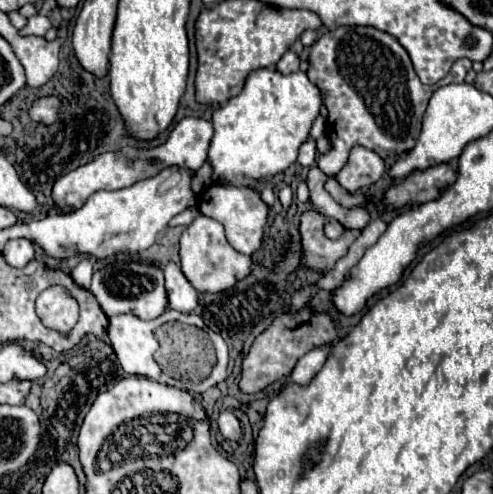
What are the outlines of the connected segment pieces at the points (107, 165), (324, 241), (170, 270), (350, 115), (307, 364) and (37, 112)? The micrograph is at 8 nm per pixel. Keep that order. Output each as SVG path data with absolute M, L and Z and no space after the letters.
M185 117L171 129L165 143L161 143L161 145L155 145L149 149L123 147L119 151L105 151L103 155L95 155L95 159L91 159L91 163L85 163L83 167L77 167L75 171L61 175L53 183L51 197L59 209L65 209L65 207L79 209L93 193L97 193L101 189L115 191L115 189L131 187L137 181L157 175L159 171L165 171L167 167L187 167L193 173L207 161L207 149L209 149L211 137L213 137L213 127L209 121L199 119L199 117Z
M315 207L305 211L299 221L299 235L301 235L301 259L313 271L327 273L335 263L347 255L349 245L361 235L359 229L343 229L339 239L329 239L323 231L325 215Z
M167 263L163 275L165 275L165 291L169 301L167 307L181 313L191 313L197 307L197 291L185 279L181 267L177 263Z
M339 27L335 31L323 33L317 39L317 43L311 45L309 69L307 69L307 77L311 79L311 83L315 83L319 87L319 91L323 95L323 103L329 111L327 113L327 137L331 141L331 149L329 149L329 153L319 157L319 161L317 161L319 169L327 175L339 173L341 167L345 165L353 145L369 147L371 151L375 151L381 157L387 157L389 153L401 155L401 153L411 151L411 147L415 145L415 141L421 133L421 119L423 119L427 101L433 95L433 91L437 91L441 85L461 83L463 75L469 69L471 69L471 61L459 59L457 65L451 67L447 77L443 77L439 83L427 87L415 75L407 51L389 33L383 33L373 27Z
M329 347L313 349L313 351L309 351L307 355L303 355L303 357L297 361L295 369L291 371L291 381L297 383L297 385L301 385L301 387L305 387L305 385L317 375L317 371L323 367L327 355L329 355Z
M57 97L37 99L31 107L31 119L41 121L45 125L51 125L53 121L57 121L57 109L59 109L59 99Z

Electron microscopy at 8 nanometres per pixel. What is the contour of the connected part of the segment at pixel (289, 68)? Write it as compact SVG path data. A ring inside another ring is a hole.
M287 51L287 53L279 59L279 63L277 63L275 67L277 67L277 71L283 73L283 75L295 73L295 71L299 71L299 57L297 57L293 51Z

